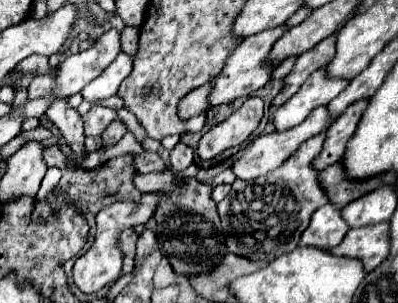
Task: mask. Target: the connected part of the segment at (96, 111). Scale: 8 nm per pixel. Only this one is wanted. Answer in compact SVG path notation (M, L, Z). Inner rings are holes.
M93 106L85 116L83 116L83 128L85 136L101 136L105 128L117 120L117 112L113 108L103 108L103 106Z

